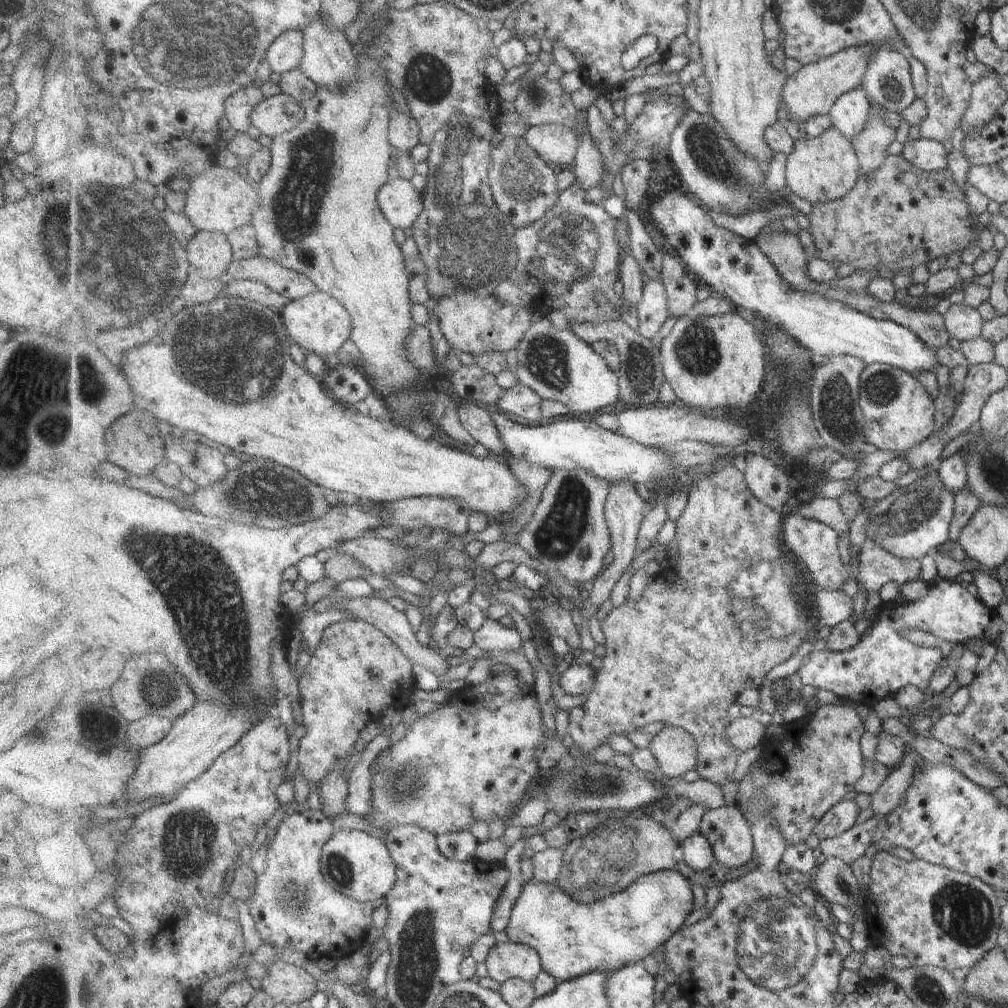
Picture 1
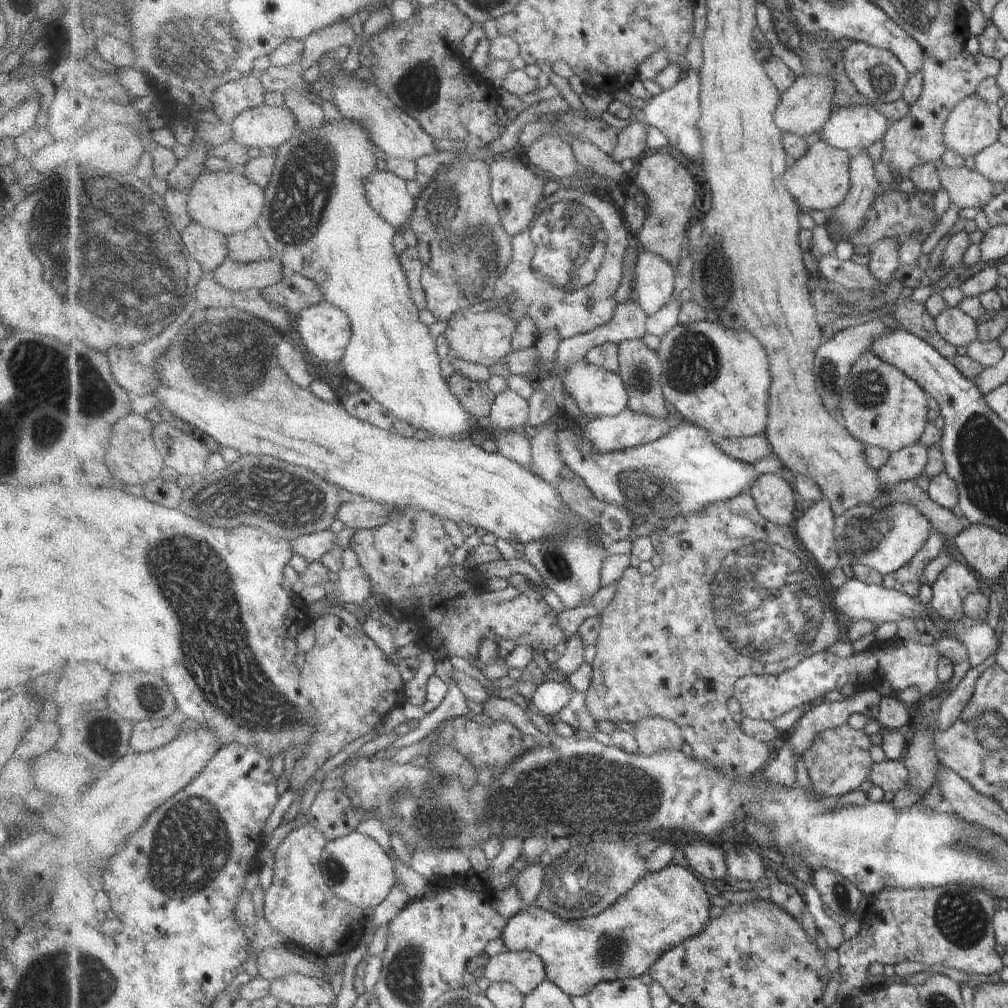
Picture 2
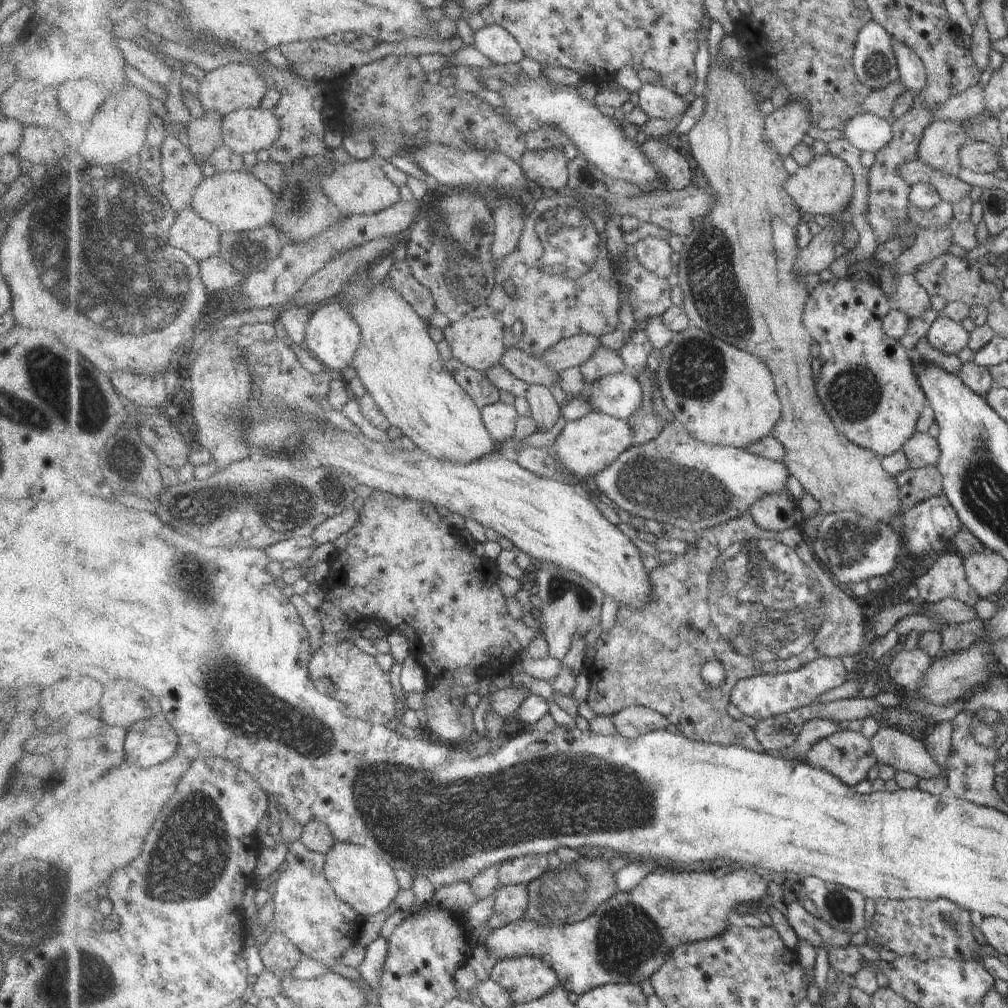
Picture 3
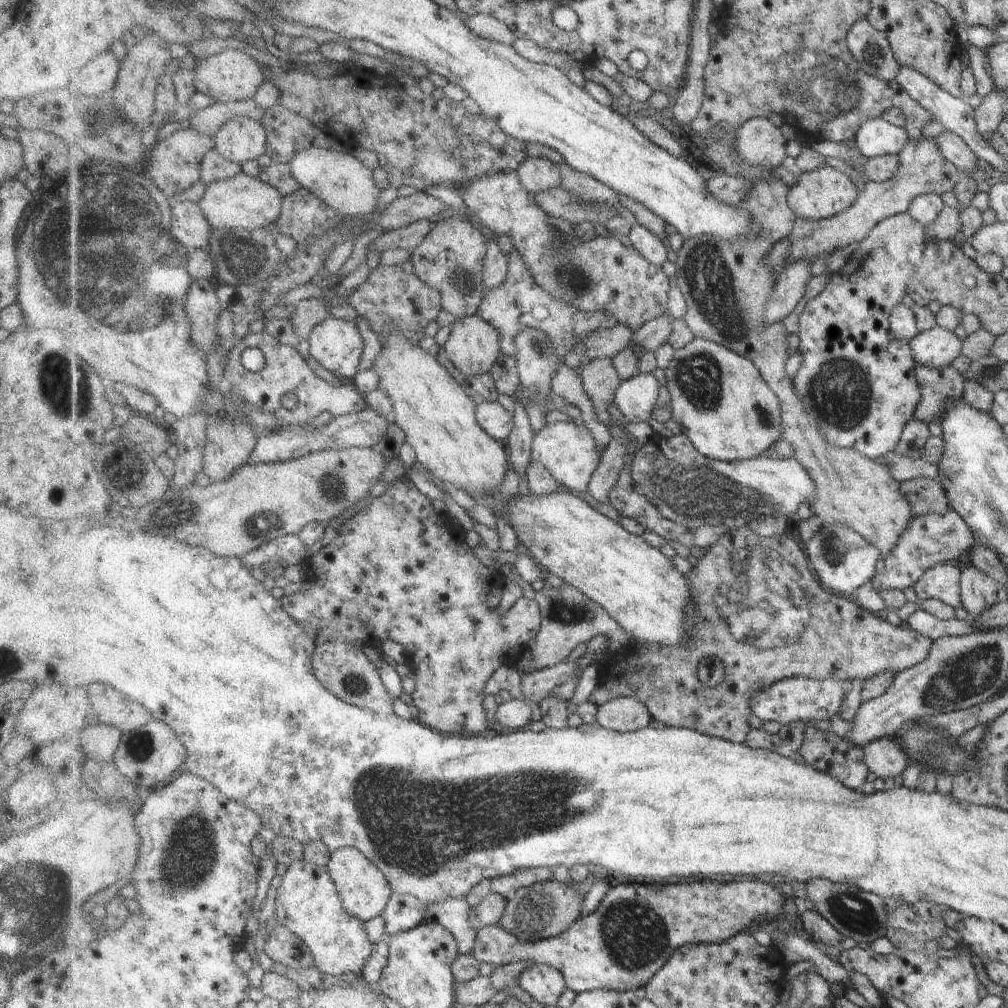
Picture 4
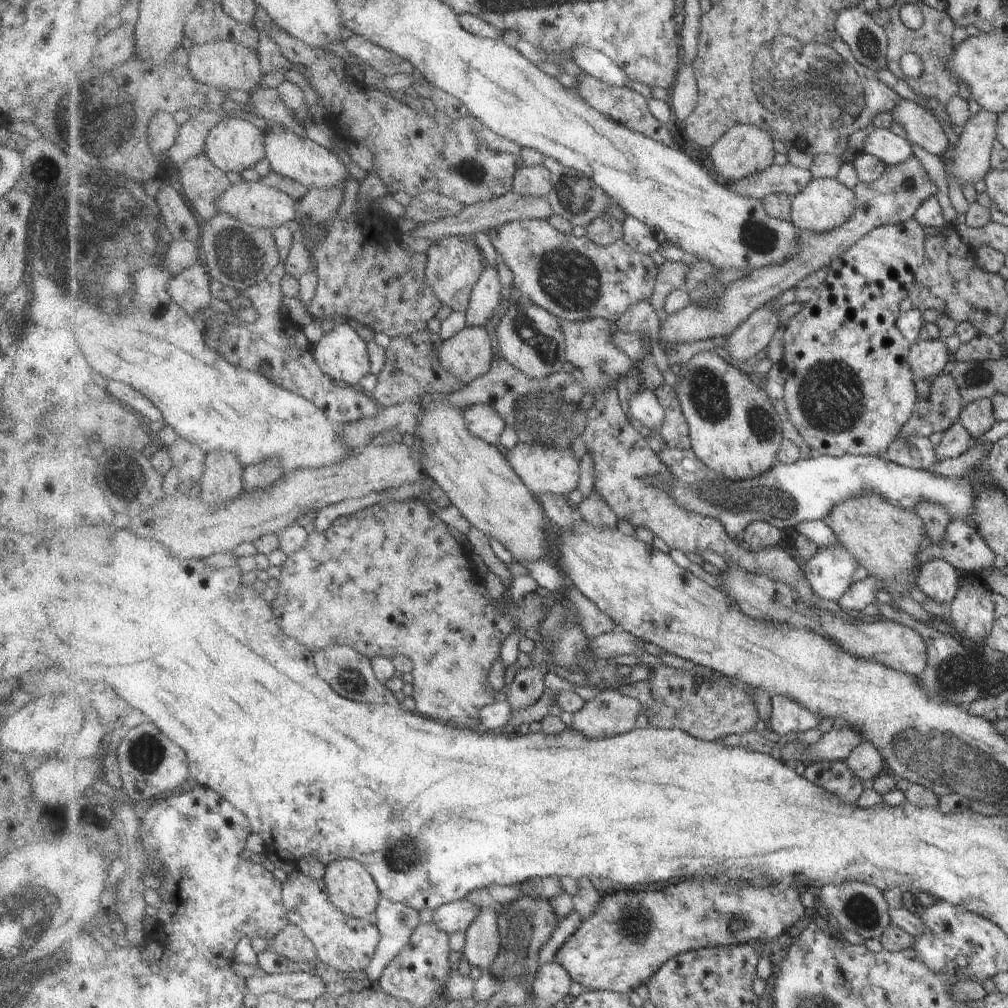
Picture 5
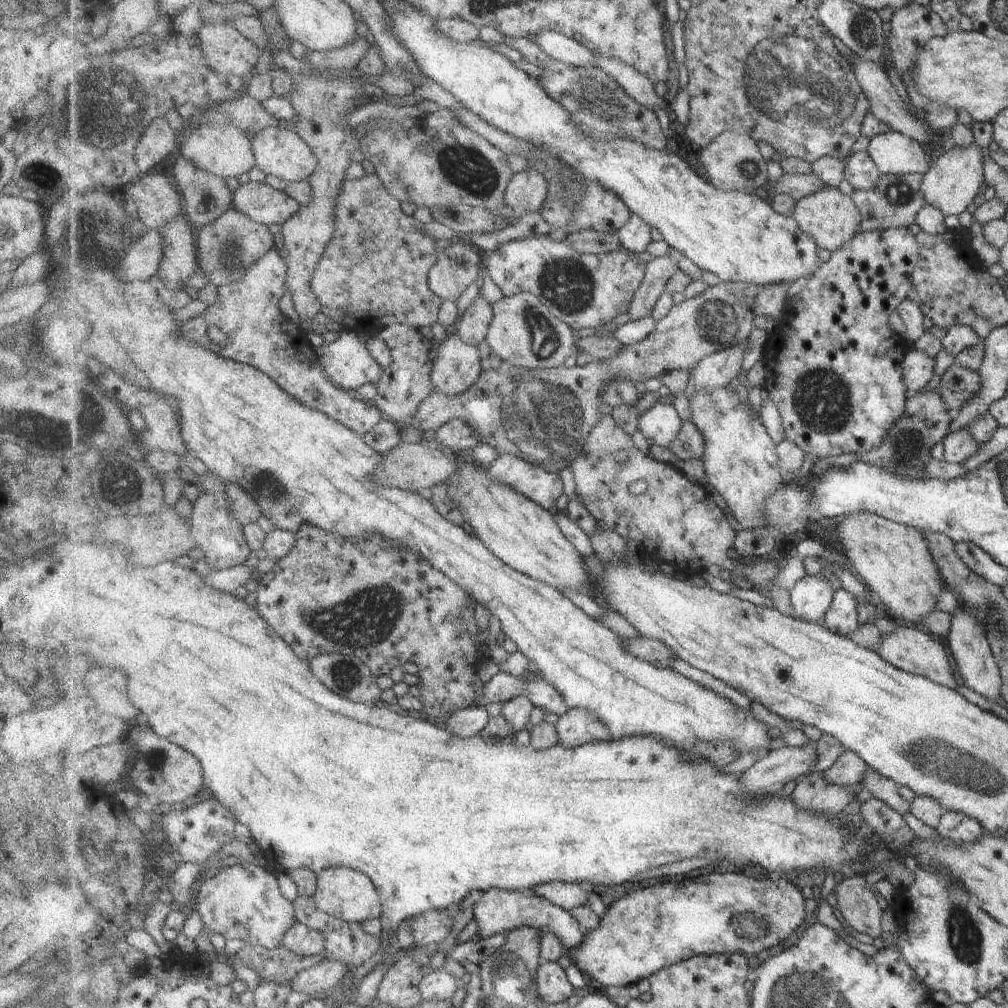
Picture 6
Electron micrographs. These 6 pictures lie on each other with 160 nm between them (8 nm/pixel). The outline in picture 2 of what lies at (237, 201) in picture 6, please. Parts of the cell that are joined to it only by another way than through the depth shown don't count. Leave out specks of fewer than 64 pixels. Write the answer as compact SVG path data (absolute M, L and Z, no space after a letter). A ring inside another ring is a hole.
M235 170L231 172L206 171L192 189L191 196L190 215L193 221L222 232L228 237L257 227L268 204L267 190L250 180L244 172Z

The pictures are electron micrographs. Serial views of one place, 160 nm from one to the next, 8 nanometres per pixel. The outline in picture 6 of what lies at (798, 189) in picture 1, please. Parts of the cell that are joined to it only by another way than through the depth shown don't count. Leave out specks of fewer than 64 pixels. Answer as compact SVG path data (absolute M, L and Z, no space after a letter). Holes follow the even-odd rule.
M826 188L818 194L812 194L807 198L798 201L795 220L799 221L800 226L818 240L822 249L832 252L840 251L844 244L852 242L860 230L863 218L860 217L860 208L856 205L852 196L842 194L838 188Z

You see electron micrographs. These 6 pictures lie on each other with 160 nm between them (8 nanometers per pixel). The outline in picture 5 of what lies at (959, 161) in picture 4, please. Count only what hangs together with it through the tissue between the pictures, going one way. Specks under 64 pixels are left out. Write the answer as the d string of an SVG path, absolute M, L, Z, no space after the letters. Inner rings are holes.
M910 99L899 100L899 106L891 112L893 121L903 126L908 134L908 140L925 148L933 155L944 154L948 148L953 146L942 129L938 119Z

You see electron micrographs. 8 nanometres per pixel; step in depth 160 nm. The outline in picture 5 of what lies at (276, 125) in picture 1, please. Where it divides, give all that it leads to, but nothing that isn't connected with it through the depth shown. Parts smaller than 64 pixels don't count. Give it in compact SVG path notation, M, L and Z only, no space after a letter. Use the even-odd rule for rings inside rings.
M236 115L218 123L210 133L207 142L208 156L213 163L227 172L244 172L267 158L267 133L244 116Z

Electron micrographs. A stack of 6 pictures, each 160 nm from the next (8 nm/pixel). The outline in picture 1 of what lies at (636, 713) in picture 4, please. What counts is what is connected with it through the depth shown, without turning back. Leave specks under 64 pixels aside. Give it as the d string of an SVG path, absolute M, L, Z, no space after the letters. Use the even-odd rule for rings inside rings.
M666 725L652 739L649 747L668 778L676 778L696 770L699 763L697 738L684 727Z

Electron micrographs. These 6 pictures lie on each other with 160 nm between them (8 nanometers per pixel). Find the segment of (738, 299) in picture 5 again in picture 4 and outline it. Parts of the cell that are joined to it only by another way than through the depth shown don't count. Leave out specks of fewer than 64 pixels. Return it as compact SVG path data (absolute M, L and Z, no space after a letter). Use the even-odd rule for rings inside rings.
M923 136L920 140L910 138L902 151L897 154L899 158L897 174L883 183L868 181L863 189L859 189L856 204L847 211L834 218L819 221L799 217L791 236L794 246L789 264L802 259L814 261L826 252L832 254L836 249L862 242L881 220L898 213L906 213L915 196L926 193L941 195L952 191L960 181L960 171L941 155L938 145L933 140Z

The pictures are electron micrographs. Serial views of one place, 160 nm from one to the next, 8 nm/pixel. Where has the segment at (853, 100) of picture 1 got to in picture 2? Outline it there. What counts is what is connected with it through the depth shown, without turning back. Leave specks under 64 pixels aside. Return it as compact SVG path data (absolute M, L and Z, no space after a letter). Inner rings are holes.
M854 104L850 108L840 108L833 114L821 133L821 139L853 153L856 149L867 149L882 140L889 128L887 118L870 104Z

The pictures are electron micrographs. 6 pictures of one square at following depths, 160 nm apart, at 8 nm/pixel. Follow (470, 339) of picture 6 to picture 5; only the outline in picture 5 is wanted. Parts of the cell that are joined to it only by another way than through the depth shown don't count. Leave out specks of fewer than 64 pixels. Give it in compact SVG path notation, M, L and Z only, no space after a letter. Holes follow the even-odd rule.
M486 264L479 283L475 286L471 310L467 312L470 326L485 327L496 313L504 294L504 284L500 280L498 267Z

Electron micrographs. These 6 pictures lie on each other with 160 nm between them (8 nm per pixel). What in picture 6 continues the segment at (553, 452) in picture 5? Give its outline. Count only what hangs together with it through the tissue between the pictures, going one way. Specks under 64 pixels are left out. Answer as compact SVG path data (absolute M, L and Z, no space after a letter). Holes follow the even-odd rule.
M510 453L499 455L489 469L494 480L508 482L542 508L550 512L556 511L556 504L564 494L564 480L559 473L548 472L545 468L540 468L540 465Z

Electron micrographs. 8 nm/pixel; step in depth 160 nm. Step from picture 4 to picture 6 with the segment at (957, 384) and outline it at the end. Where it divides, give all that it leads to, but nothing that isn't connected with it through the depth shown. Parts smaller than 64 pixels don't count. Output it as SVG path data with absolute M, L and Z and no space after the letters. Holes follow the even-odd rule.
M936 390L914 392L906 406L907 411L888 430L888 435L880 446L876 446L876 448L872 448L872 450L868 450L863 454L856 453L819 459L814 464L814 467L811 468L810 475L806 478L822 476L830 468L848 468L848 466L852 468L852 464L864 462L864 464L872 464L872 466L884 468L884 470L888 470L888 472L892 472L894 476L900 476L900 478L922 480L926 476L925 468L931 458L932 448L936 444L944 442L945 436L949 433L951 418Z

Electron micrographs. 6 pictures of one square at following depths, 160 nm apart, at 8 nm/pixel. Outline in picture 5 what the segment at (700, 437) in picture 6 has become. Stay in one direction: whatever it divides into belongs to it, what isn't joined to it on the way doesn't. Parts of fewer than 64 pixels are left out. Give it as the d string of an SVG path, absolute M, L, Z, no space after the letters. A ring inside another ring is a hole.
M666 383L654 390L667 412L666 420L660 431L666 446L692 449L691 426L684 414L677 388Z

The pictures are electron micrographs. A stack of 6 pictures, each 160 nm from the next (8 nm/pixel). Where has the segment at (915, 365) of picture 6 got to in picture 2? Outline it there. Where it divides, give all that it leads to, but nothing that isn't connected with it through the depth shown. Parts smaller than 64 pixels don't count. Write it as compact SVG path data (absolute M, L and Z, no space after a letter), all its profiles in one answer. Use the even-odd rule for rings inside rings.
M945 307L936 317L936 332L955 347L968 346L977 338L977 324L958 307Z

